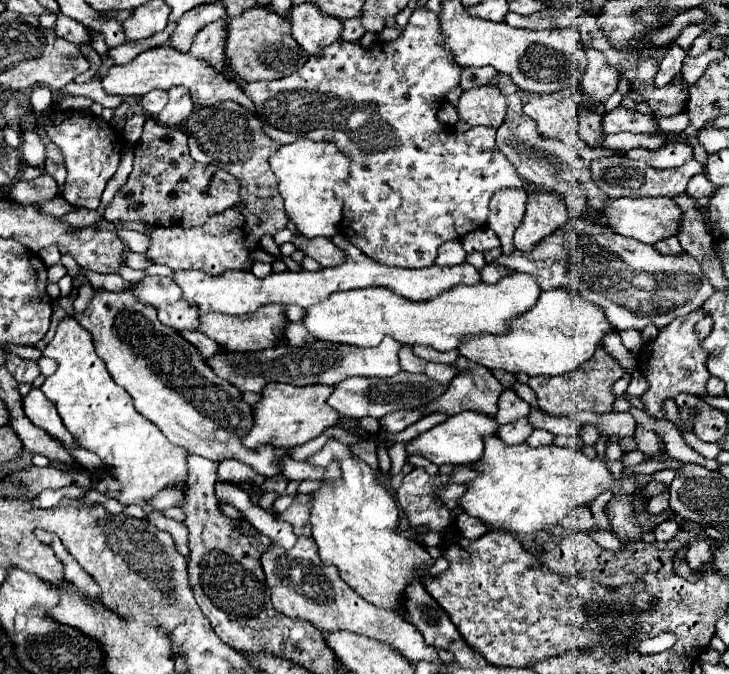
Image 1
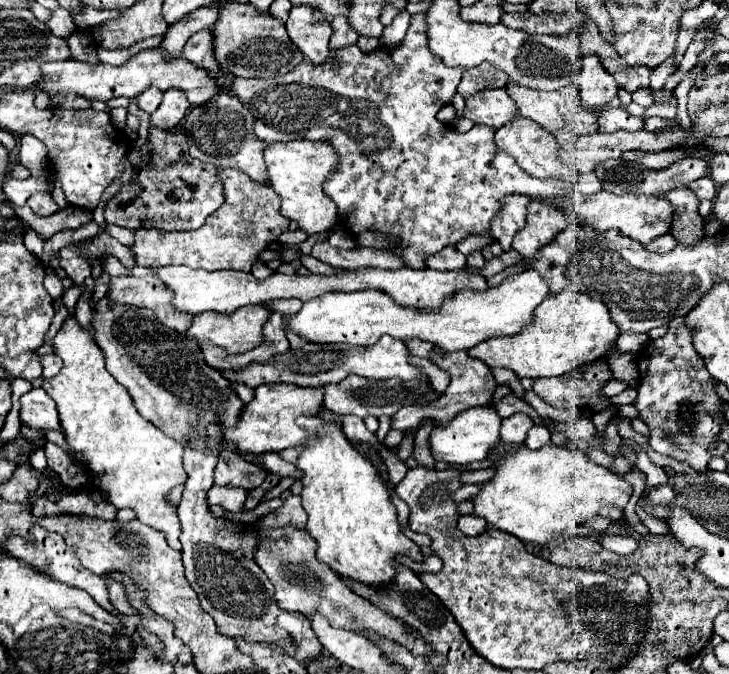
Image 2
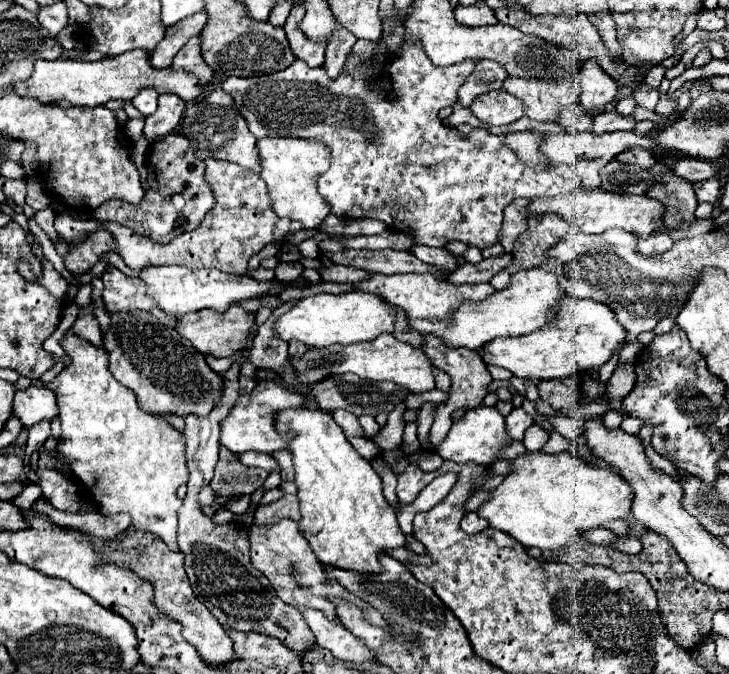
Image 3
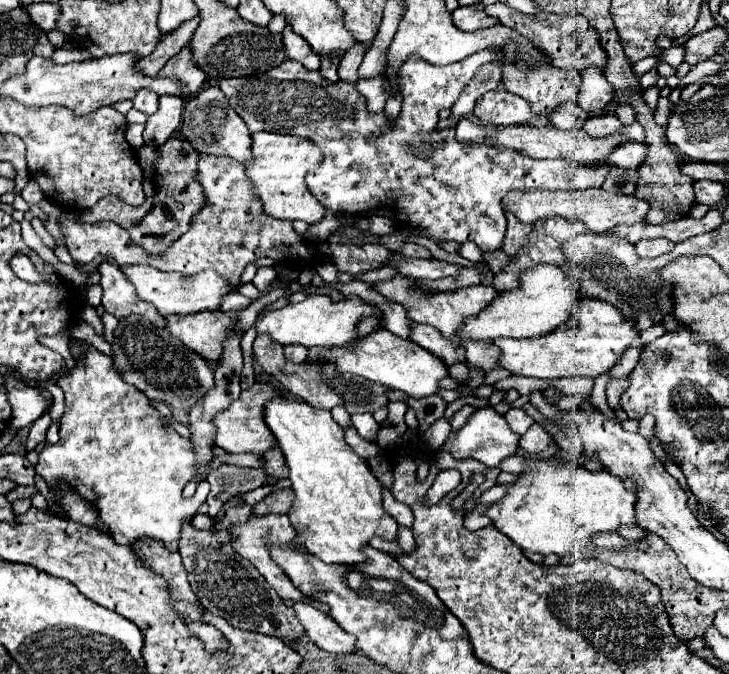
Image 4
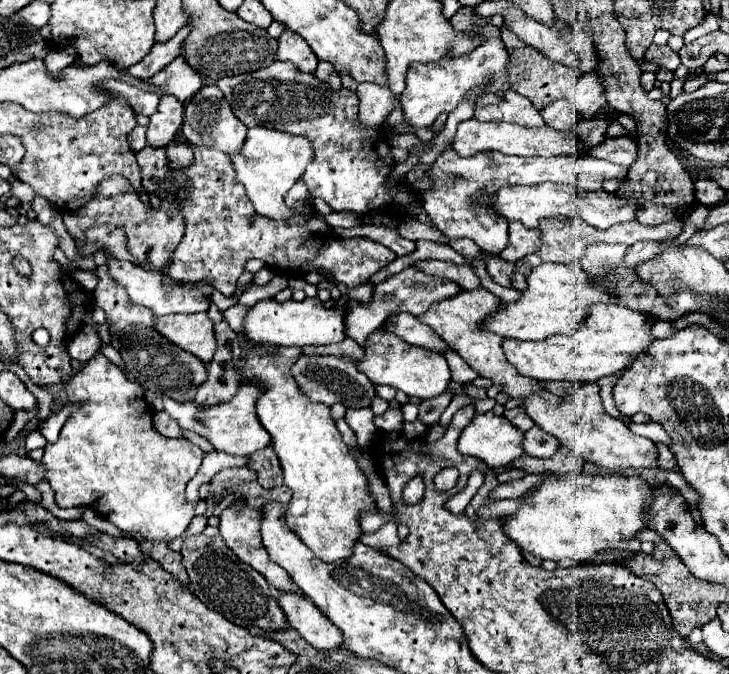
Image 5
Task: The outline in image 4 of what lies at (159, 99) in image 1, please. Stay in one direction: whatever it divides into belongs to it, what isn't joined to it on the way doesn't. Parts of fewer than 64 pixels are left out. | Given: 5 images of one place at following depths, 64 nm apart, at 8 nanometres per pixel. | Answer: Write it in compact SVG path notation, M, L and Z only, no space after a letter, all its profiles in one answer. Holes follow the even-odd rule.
M138 90L136 96L134 96L134 108L144 112L144 114L154 114L158 110L158 96L150 90Z

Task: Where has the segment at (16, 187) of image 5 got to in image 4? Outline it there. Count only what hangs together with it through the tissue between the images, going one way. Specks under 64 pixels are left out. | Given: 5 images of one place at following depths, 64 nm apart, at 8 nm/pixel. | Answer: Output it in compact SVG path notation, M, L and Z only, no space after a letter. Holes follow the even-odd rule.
M30 180L26 186L24 186L24 190L20 192L20 196L30 204L30 206L36 206L44 196L42 196L42 192L40 192L40 186L34 182L34 180Z

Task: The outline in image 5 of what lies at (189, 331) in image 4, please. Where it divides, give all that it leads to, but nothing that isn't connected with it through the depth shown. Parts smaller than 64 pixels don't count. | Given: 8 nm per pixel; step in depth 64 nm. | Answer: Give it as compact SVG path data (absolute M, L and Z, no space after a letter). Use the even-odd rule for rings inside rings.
M206 312L200 314L168 314L154 318L154 330L174 346L194 354L202 362L212 358L216 348L212 320Z

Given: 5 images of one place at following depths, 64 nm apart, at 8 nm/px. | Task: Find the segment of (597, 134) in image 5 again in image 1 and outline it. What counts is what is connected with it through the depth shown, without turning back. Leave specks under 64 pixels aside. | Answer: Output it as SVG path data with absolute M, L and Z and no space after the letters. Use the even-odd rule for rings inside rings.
M614 108L602 116L602 130L606 134L616 134L616 132L646 132L646 134L656 134L656 124L652 116L644 116L638 110L628 110L628 108Z

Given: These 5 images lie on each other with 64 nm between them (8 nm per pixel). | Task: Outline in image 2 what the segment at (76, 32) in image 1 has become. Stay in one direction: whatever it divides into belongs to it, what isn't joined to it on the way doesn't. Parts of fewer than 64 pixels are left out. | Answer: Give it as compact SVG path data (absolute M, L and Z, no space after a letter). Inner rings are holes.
M62 6L56 8L56 10L52 10L52 16L44 24L58 38L66 38L68 34L72 34L76 30L76 26L74 26L74 22L70 18L70 12L66 8L62 8Z

